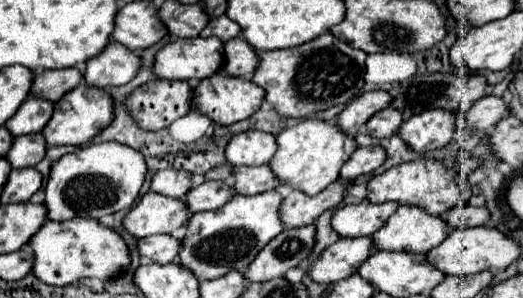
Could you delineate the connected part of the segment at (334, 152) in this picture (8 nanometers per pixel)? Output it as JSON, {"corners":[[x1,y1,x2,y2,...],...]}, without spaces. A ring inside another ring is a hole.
{"corners":[[306,119,294,127,284,129,276,137,276,145,276,155,268,163,272,175,290,189,298,189,306,195,316,195,334,183,338,179,342,163,346,163,356,149,356,141,346,137,334,123,316,119]]}

